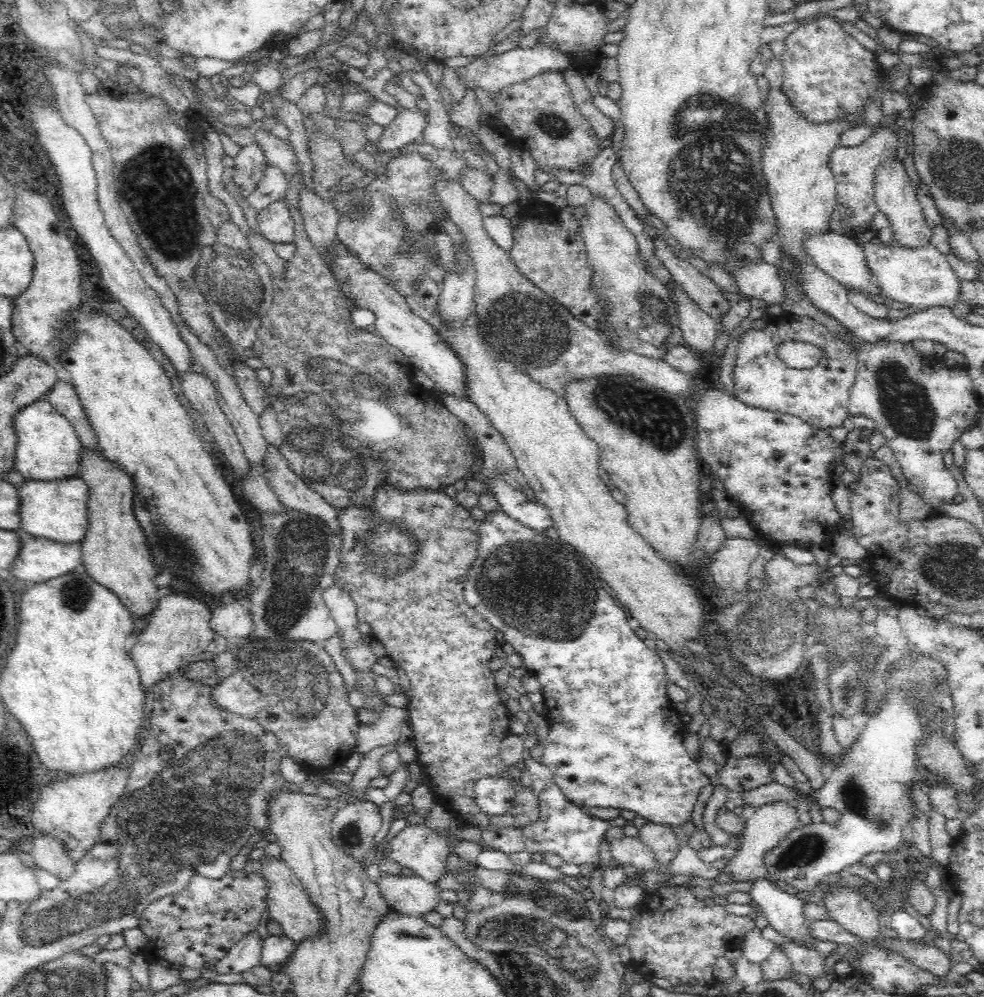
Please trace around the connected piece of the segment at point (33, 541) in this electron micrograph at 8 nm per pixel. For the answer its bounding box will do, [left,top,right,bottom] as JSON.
[9,527,82,584]

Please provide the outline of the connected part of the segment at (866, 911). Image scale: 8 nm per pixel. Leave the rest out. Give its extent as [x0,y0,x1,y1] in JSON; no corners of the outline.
[824,890,882,940]

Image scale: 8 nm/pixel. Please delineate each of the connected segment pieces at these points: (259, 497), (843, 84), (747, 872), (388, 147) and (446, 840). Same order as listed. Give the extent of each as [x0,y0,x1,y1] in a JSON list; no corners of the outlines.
[[240,462,285,514],[780,17,886,128],[724,802,798,882],[370,109,426,153],[385,824,452,884]]

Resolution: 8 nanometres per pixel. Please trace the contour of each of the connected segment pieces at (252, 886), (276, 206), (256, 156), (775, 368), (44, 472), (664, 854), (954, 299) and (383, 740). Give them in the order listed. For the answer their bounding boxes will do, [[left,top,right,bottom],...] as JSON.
[[138,869,268,971],[257,201,294,242],[233,144,266,197],[730,312,857,429],[13,398,81,481],[638,823,681,870],[863,242,961,309],[355,701,407,755]]

